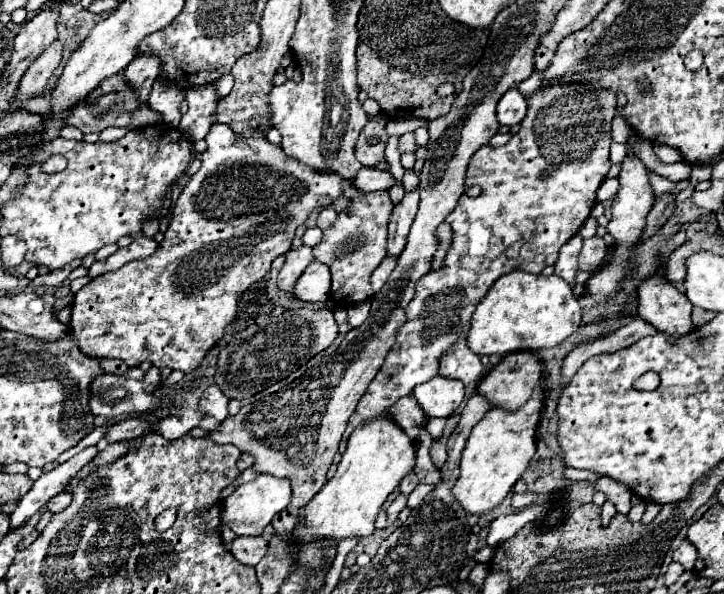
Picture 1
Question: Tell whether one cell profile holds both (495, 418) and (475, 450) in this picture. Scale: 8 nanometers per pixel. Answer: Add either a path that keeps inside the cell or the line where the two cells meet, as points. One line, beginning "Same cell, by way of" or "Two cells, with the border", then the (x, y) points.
Same cell, by way of (481, 440)

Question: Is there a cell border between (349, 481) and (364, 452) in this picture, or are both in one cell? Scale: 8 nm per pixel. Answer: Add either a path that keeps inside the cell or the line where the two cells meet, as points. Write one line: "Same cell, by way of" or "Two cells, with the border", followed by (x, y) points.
Same cell, by way of (355, 466)

